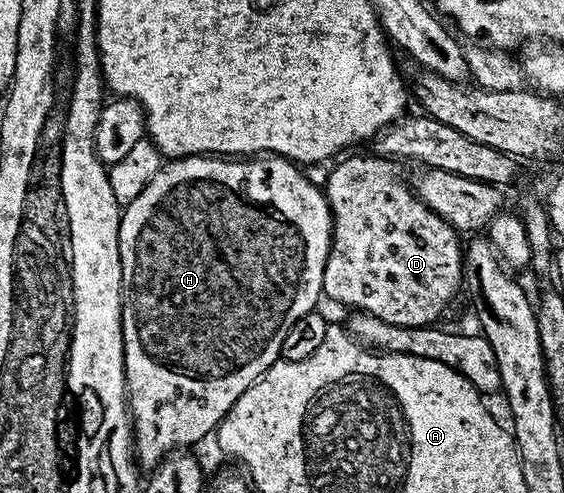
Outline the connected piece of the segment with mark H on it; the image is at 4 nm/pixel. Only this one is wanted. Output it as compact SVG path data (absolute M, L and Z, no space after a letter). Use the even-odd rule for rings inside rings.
M278 154L267 156L248 156L243 160L229 160L224 156L189 156L187 158L174 158L163 163L161 169L142 188L141 192L132 202L123 207L120 215L120 231L118 232L118 248L120 249L120 335L124 341L124 384L126 387L126 401L132 420L134 435L134 457L141 467L155 468L162 459L173 453L177 448L188 448L191 442L199 440L203 434L211 435L219 426L228 410L246 392L246 388L260 379L278 361L284 345L284 332L294 319L317 309L316 301L321 301L324 288L324 265L328 259L328 249L332 246L332 210L328 207L328 199L319 185L315 186L306 175L300 174L301 167L288 158L281 158Z

